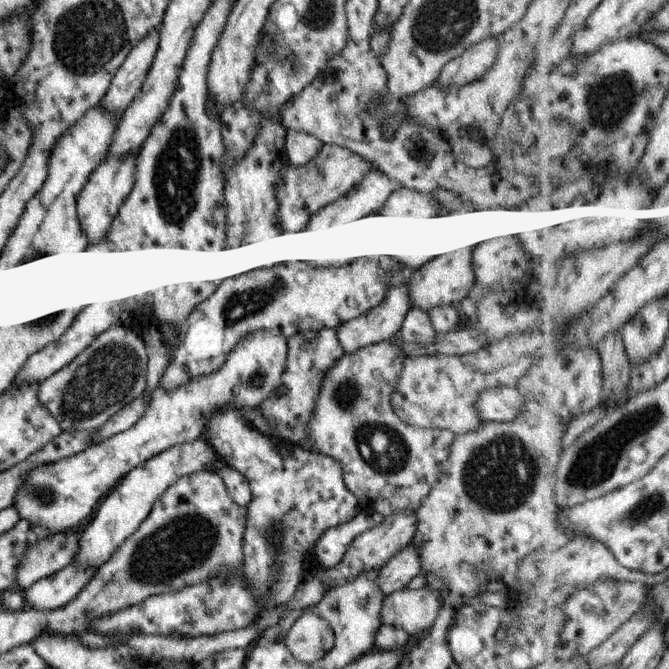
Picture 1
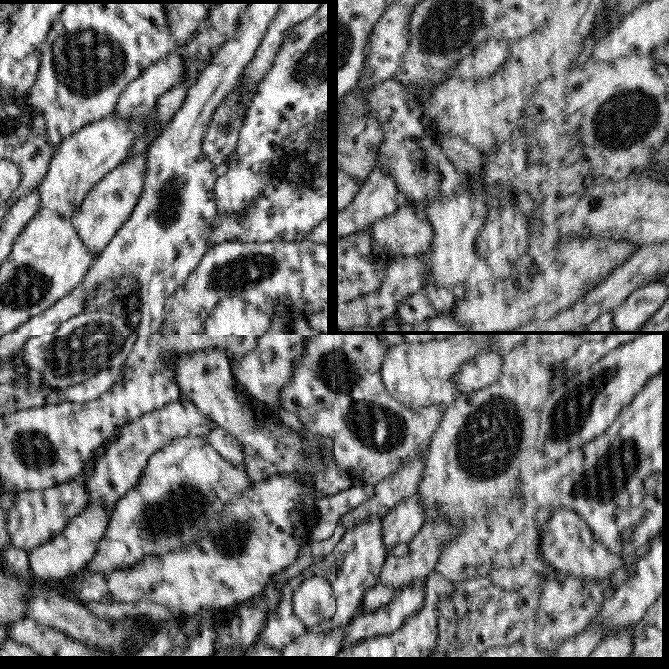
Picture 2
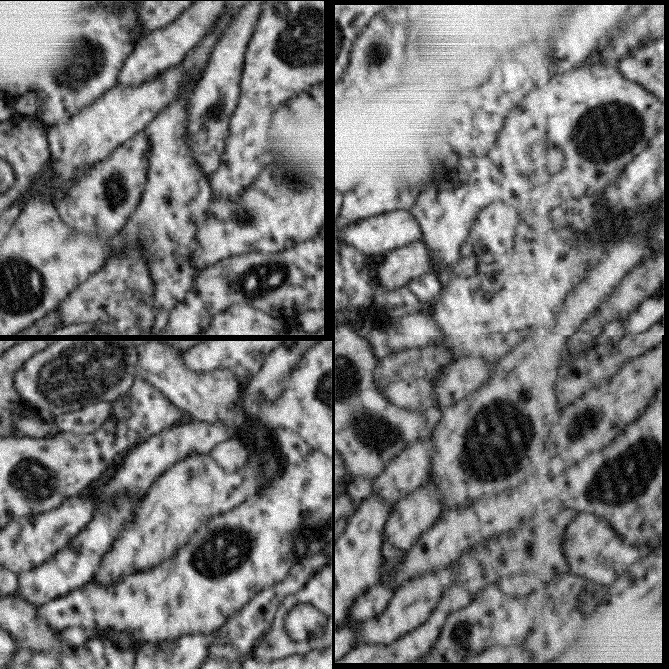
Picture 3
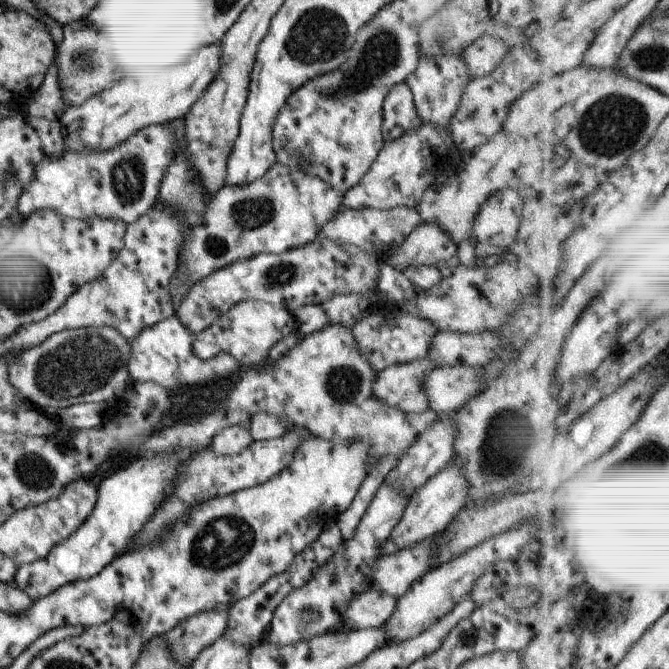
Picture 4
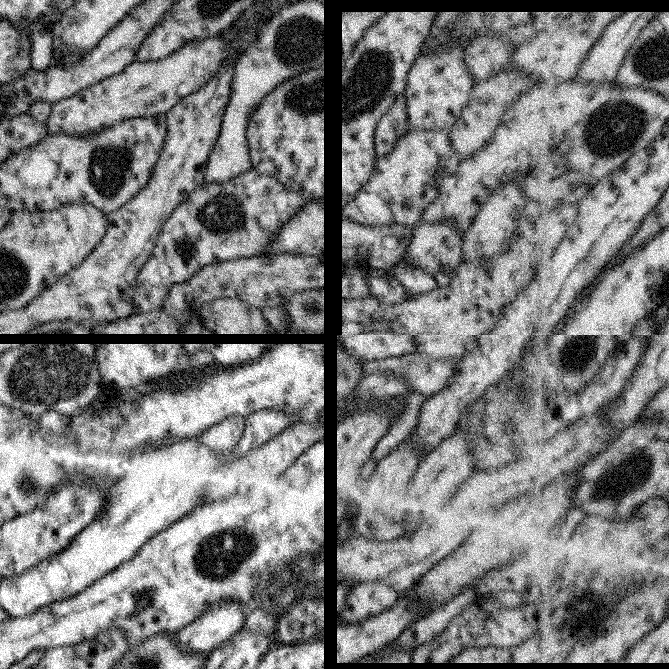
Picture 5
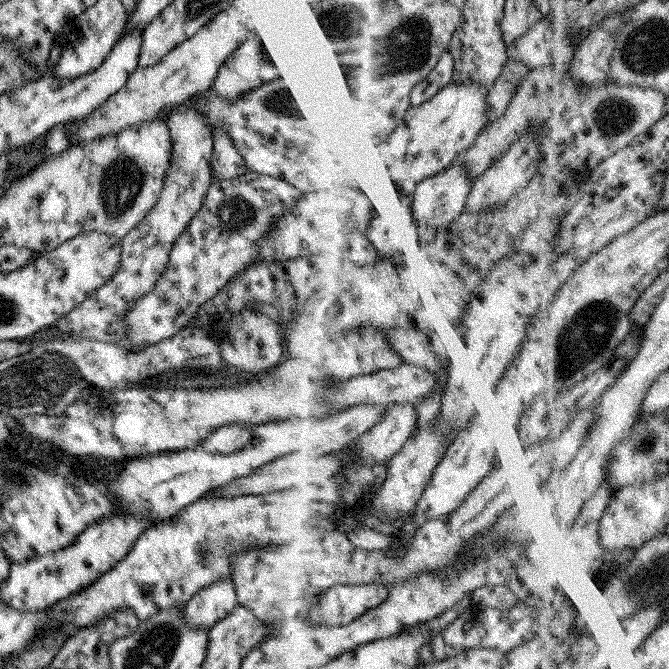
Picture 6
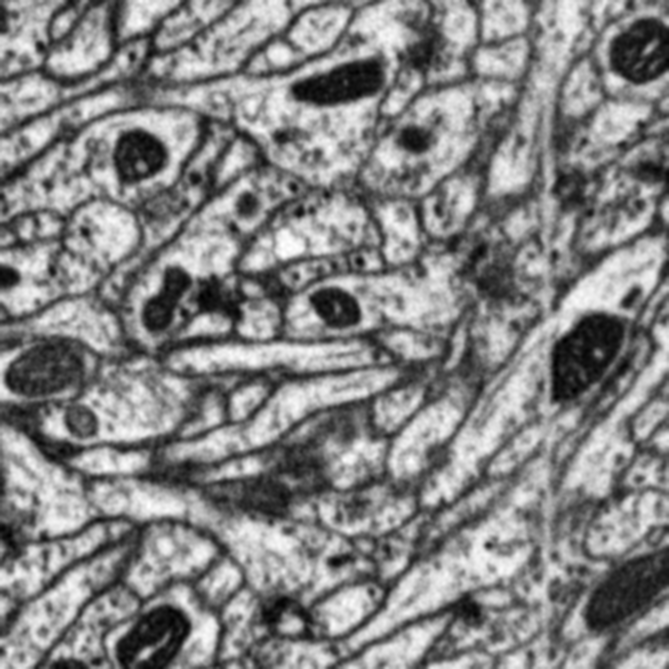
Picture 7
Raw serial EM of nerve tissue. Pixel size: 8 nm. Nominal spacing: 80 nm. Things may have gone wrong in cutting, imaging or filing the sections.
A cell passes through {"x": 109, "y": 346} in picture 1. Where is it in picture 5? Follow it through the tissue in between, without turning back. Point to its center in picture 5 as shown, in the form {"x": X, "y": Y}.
{"x": 59, "y": 371}

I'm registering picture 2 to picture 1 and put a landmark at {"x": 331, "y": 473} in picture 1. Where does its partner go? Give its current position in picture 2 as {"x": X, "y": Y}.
{"x": 329, "y": 449}

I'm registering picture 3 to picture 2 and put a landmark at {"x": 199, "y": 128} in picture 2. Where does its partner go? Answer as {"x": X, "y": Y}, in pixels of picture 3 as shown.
{"x": 190, "y": 113}

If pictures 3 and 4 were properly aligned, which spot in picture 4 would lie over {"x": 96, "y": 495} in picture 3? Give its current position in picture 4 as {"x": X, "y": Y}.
{"x": 99, "y": 489}

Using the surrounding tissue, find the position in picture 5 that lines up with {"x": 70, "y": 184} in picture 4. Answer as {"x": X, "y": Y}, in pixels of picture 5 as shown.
{"x": 51, "y": 178}

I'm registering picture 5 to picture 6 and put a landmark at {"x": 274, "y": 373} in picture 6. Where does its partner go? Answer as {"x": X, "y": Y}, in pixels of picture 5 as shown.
{"x": 262, "y": 358}

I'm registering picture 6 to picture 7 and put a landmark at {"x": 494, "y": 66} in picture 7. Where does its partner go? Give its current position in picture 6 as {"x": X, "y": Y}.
{"x": 516, "y": 53}

